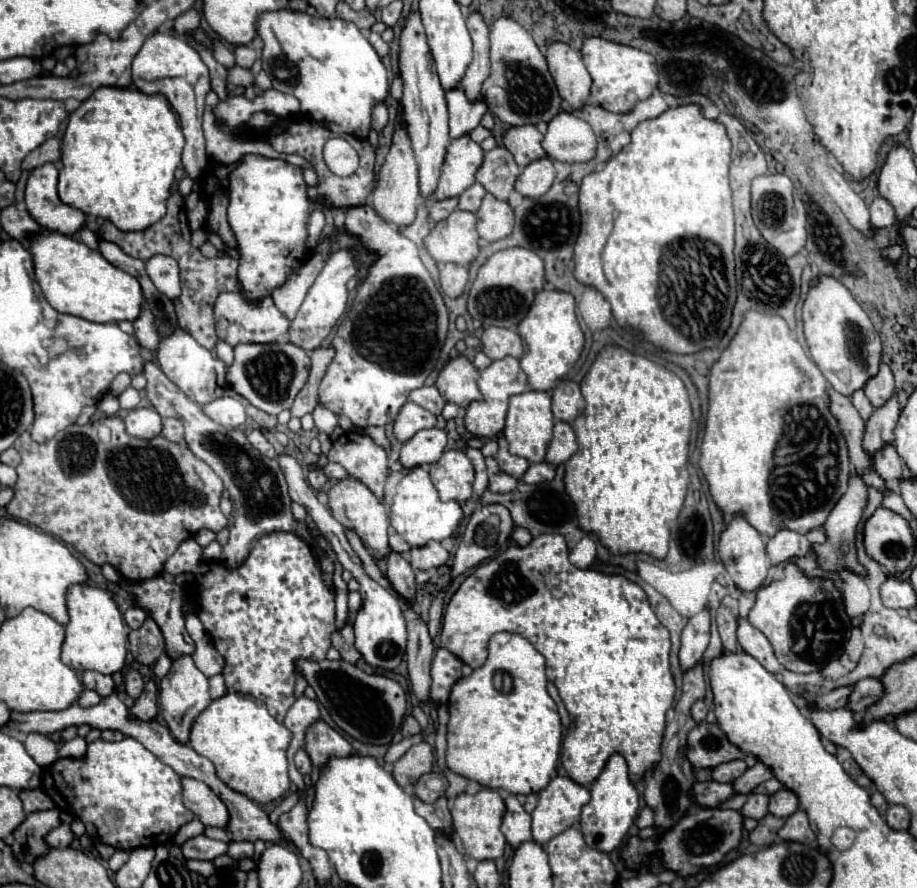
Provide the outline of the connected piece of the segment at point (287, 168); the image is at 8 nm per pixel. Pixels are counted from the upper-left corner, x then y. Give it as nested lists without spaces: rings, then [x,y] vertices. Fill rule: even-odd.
[[[246,155],[242,165],[230,173],[230,205],[228,205],[228,221],[238,239],[240,251],[240,285],[244,287],[244,295],[248,299],[260,299],[268,295],[272,289],[280,287],[288,273],[294,267],[300,267],[304,259],[308,259],[306,251],[306,223],[308,223],[310,201],[306,195],[306,183],[302,179],[302,171],[294,165],[288,165],[278,159],[266,159],[262,155]]]

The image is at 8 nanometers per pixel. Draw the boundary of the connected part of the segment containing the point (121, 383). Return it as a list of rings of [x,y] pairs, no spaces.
[[[120,373],[112,381],[109,391],[115,395],[120,395],[131,384],[131,377],[127,373]]]

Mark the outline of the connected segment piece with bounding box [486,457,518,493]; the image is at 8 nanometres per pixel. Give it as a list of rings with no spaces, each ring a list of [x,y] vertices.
[[[486,457],[486,467],[488,467],[488,489],[490,491],[498,491],[498,493],[506,493],[506,491],[512,491],[516,489],[518,485],[518,479],[500,471],[498,463],[494,457]]]

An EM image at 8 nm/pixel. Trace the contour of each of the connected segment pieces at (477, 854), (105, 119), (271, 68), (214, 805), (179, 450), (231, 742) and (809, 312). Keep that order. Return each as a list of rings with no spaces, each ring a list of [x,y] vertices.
[[[480,789],[476,795],[462,793],[462,795],[458,795],[454,799],[454,809],[452,809],[454,829],[456,829],[456,835],[460,837],[466,853],[472,859],[484,861],[484,859],[498,859],[498,857],[502,857],[504,847],[506,847],[504,835],[500,831],[504,813],[506,813],[506,805],[504,805],[502,795],[496,789]]]
[[[100,87],[92,97],[88,97],[68,119],[68,127],[64,133],[64,141],[62,141],[62,169],[60,169],[60,181],[58,181],[58,195],[62,199],[62,203],[80,209],[86,215],[94,215],[94,217],[102,217],[112,221],[120,231],[144,231],[150,225],[154,225],[156,221],[160,221],[166,215],[166,201],[170,197],[170,187],[174,183],[174,171],[180,165],[180,157],[182,157],[182,147],[184,147],[184,135],[182,135],[182,127],[172,111],[170,103],[162,97],[162,95],[144,95],[138,89],[118,89],[118,87]]]
[[[284,7],[260,13],[256,33],[264,43],[262,67],[276,91],[294,95],[306,117],[336,123],[358,139],[368,137],[370,111],[388,95],[388,75],[378,53],[354,23],[340,17],[310,17],[304,11]]]
[[[184,777],[184,805],[204,823],[204,827],[228,827],[228,809],[206,783]]]
[[[120,417],[70,425],[46,443],[36,443],[26,431],[16,439],[14,449],[22,461],[16,467],[18,481],[14,485],[14,499],[6,505],[8,515],[62,539],[96,565],[112,565],[128,583],[156,577],[176,547],[200,529],[218,533],[228,525],[228,519],[220,511],[222,479],[190,449],[170,443],[160,435],[152,439],[130,437]]]
[[[226,693],[214,699],[194,721],[190,747],[208,757],[218,777],[234,791],[256,803],[270,803],[282,797],[290,787],[286,749],[292,733],[278,723],[266,705],[246,693]]]
[[[828,275],[816,277],[802,305],[802,319],[810,355],[832,389],[850,397],[852,391],[862,389],[864,383],[876,375],[882,357],[880,335],[872,327],[866,311],[838,279]]]

